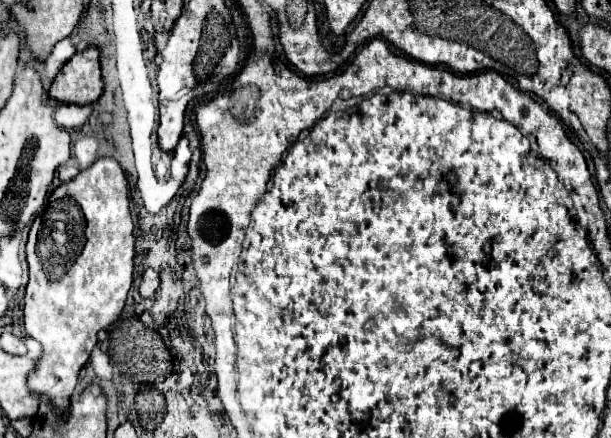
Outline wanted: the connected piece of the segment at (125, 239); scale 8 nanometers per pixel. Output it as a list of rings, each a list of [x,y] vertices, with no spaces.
[[[100,158],[90,168],[82,170],[72,182],[58,186],[50,194],[50,204],[54,200],[74,200],[78,208],[82,208],[82,248],[78,248],[78,256],[74,256],[74,264],[58,276],[58,280],[50,280],[46,272],[42,272],[42,264],[38,264],[38,216],[34,216],[30,240],[26,246],[26,258],[30,264],[30,280],[26,286],[24,296],[24,328],[26,334],[40,342],[42,346],[42,358],[36,362],[36,368],[28,374],[28,386],[30,392],[46,396],[48,402],[62,414],[70,408],[70,396],[78,384],[78,372],[88,362],[92,348],[96,346],[98,332],[102,328],[108,328],[112,322],[116,322],[122,314],[128,290],[132,288],[132,276],[134,276],[134,234],[132,234],[132,218],[128,210],[128,180],[122,172],[120,164],[114,158]]]

